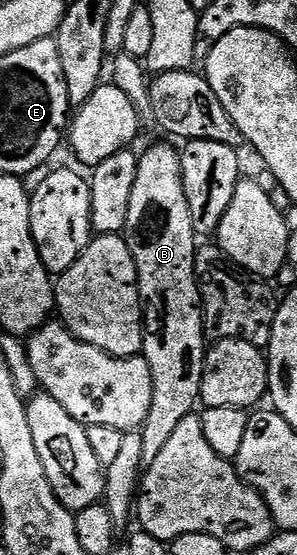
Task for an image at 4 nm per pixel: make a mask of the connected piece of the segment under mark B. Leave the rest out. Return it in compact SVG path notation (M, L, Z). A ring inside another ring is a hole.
M156 143L145 155L139 156L126 228L144 316L142 357L150 365L152 378L150 413L139 430L145 468L154 465L158 453L162 453L180 422L197 410L206 354L204 304L200 301L200 286L196 284L198 236L190 221L180 151L168 143Z

